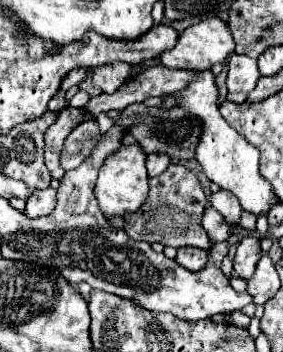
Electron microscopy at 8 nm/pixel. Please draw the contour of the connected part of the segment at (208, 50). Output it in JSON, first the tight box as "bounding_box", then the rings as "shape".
{"bounding_box":[160,18,234,70],"shape":[[[208,18],[180,32],[172,50],[160,54],[166,68],[210,70],[216,62],[224,62],[234,52],[230,28],[220,18]]]}

